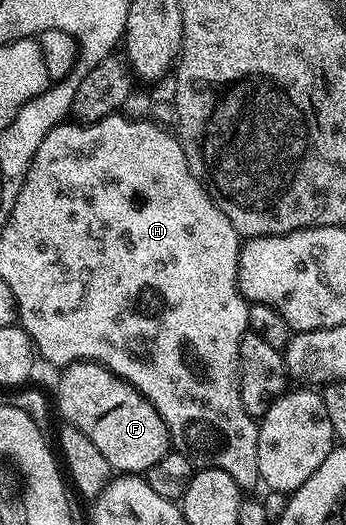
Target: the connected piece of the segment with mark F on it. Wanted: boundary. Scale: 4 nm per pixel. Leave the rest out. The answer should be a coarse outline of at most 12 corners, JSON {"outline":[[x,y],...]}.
{"outline":[[93,361],[67,364],[56,403],[116,473],[168,454],[161,415]]}

